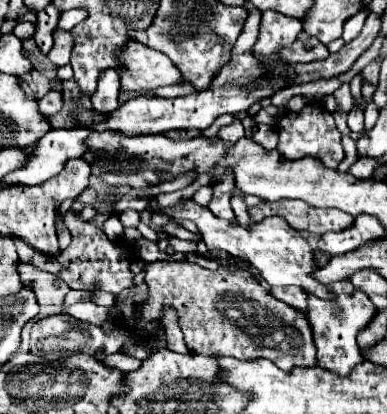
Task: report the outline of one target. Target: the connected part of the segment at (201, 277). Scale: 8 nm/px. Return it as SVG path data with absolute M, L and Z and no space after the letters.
M159 260L145 264L145 282L149 286L147 304L135 309L135 318L141 318L135 320L141 323L139 332L145 334L143 337L149 338L155 330L164 328L164 307L173 306L179 312L179 326L191 352L205 356L267 358L283 370L295 366L317 366L307 316L273 298L259 286L249 270L207 270L189 260Z

